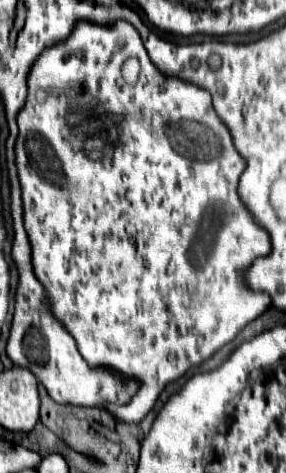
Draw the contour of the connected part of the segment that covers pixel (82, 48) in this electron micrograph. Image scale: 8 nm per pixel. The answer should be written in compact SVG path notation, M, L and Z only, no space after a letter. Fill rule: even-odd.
M118 21L112 27L96 25L96 23L76 23L72 35L56 45L48 47L32 65L28 75L28 101L24 109L18 113L18 127L20 135L16 141L16 163L18 175L24 195L24 225L32 243L32 263L36 277L44 283L48 291L48 301L54 315L66 325L66 329L74 335L82 357L88 365L98 367L112 367L126 377L134 377L140 381L140 389L124 407L110 405L106 407L118 421L138 423L156 403L162 389L182 377L190 367L200 365L202 361L210 359L220 347L230 343L250 321L254 321L260 313L264 313L270 305L270 297L266 293L256 293L240 283L240 271L246 269L256 257L268 255L270 239L264 229L260 229L244 203L236 193L238 177L244 171L244 159L232 145L230 131L218 119L212 107L210 93L194 83L182 79L166 79L156 65L150 61L138 31L126 23ZM126 57L144 59L144 73L136 85L126 85L120 67Z

